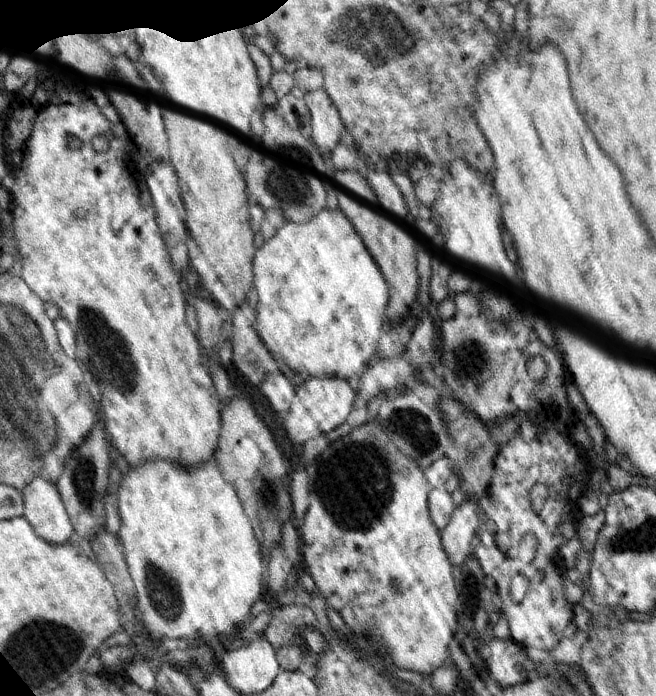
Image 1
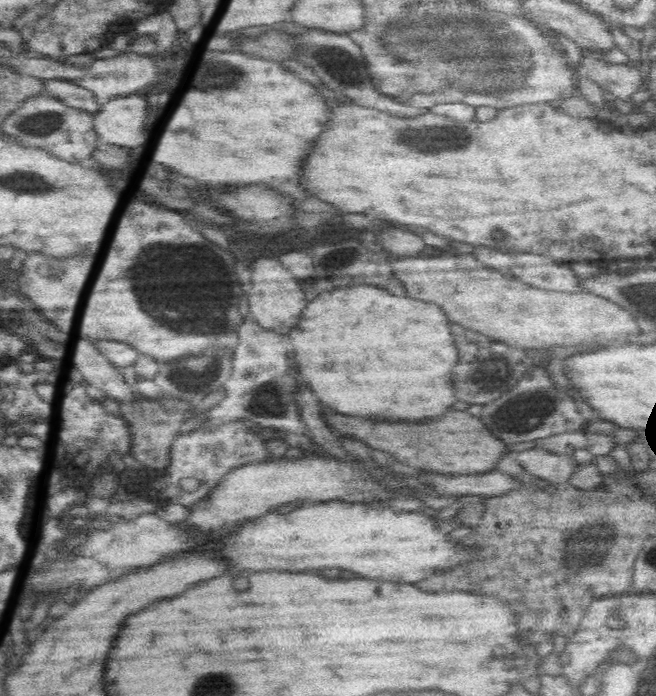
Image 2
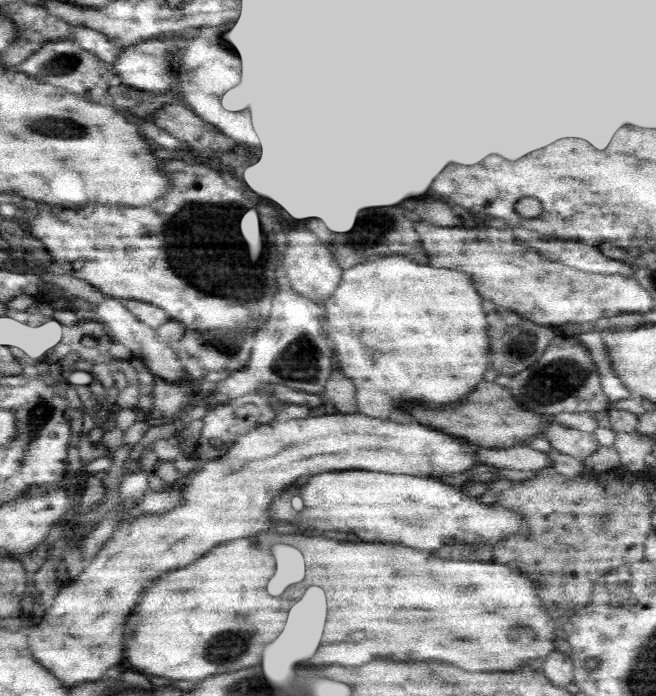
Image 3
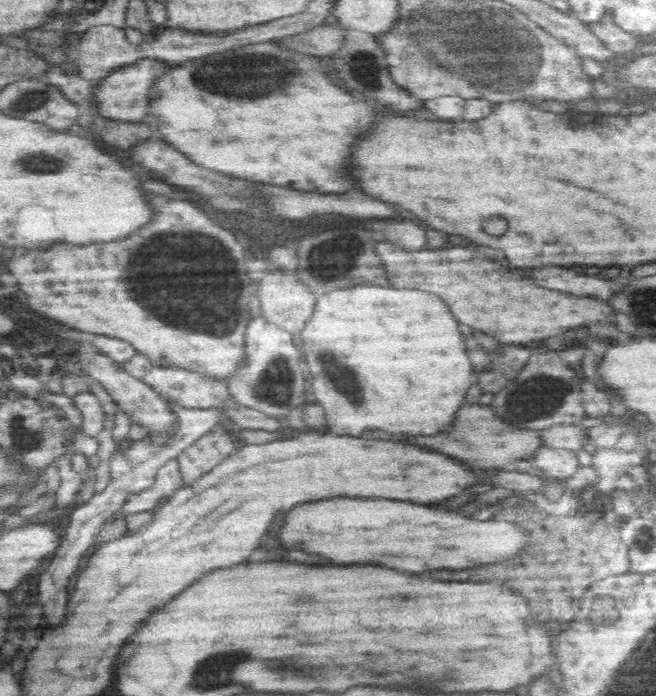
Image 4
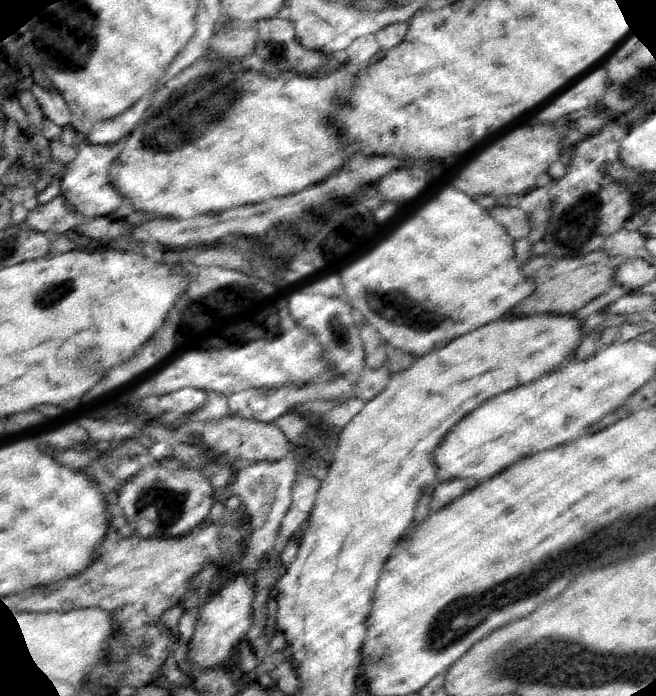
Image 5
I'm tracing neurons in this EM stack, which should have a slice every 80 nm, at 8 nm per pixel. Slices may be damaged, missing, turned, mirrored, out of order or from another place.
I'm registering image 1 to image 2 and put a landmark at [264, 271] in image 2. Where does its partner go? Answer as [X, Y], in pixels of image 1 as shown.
[304, 422]

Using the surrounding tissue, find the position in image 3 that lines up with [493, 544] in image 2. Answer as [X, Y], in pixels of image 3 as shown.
[502, 514]

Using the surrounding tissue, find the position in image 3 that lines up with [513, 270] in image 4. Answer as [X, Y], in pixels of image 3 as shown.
[546, 253]

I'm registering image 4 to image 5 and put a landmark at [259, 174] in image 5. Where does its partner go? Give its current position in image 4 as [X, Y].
[294, 165]

